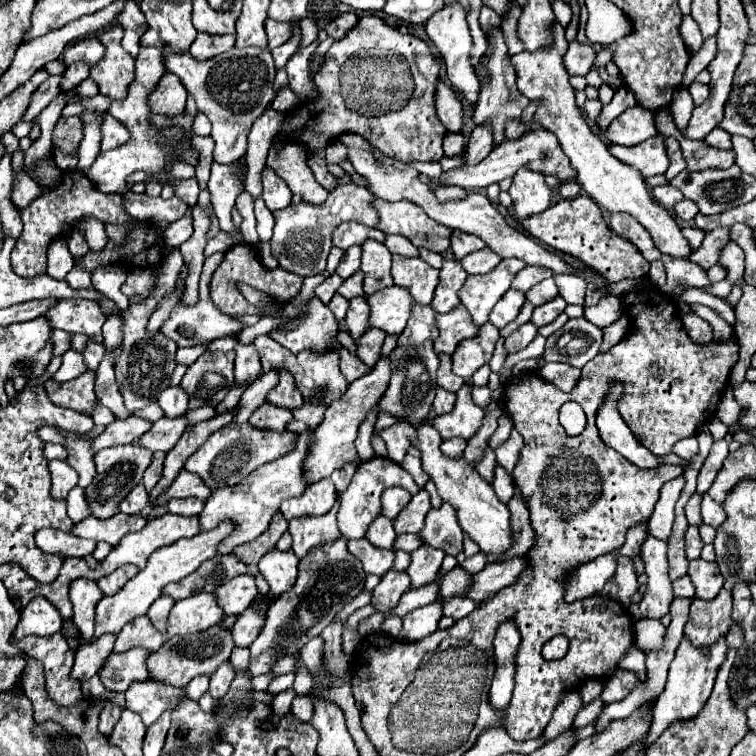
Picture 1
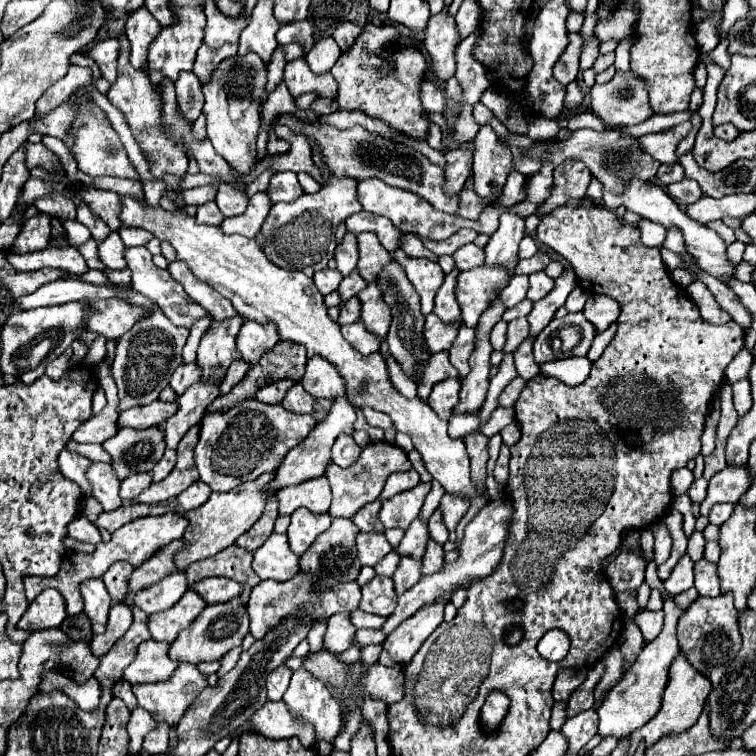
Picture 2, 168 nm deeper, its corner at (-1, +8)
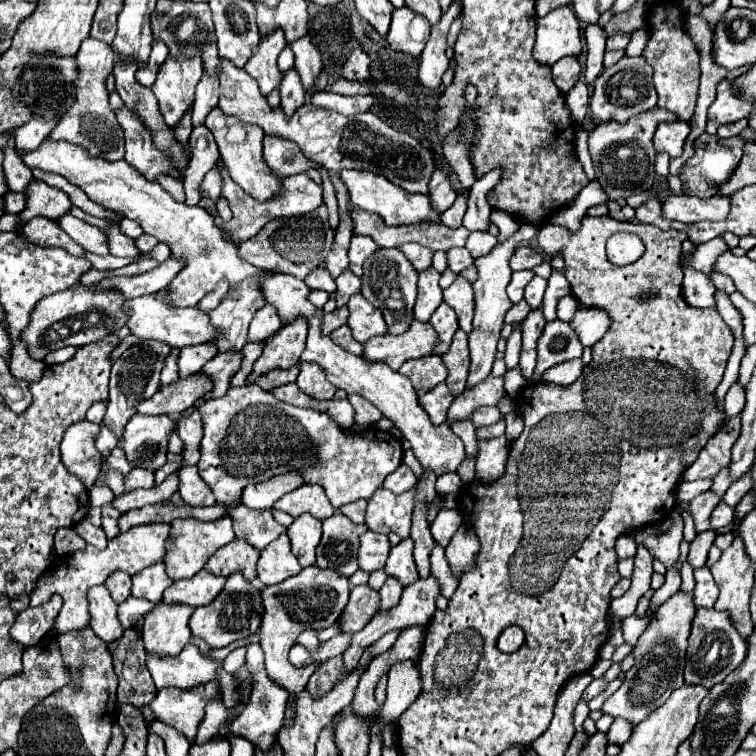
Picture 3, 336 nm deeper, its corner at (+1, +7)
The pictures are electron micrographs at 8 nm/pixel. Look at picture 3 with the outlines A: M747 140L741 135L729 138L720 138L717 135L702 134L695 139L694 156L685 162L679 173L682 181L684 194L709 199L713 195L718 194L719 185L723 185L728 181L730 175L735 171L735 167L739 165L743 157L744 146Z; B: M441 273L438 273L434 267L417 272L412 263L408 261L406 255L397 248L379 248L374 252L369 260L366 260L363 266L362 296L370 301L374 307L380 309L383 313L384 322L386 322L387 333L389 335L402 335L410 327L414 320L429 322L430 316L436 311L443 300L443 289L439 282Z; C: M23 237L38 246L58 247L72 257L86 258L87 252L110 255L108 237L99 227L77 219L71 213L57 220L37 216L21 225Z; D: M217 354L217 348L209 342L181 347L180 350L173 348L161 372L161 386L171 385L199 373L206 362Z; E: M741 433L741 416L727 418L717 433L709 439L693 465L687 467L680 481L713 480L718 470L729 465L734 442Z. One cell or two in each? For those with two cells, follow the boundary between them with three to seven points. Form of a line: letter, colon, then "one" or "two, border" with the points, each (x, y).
A: one
B: two, border (417, 272), (416, 298), (412, 310), (415, 319)
C: two, border (57, 220), (57, 223), (87, 251)
D: two, border (179, 350), (176, 356), (177, 376), (179, 379)
E: one

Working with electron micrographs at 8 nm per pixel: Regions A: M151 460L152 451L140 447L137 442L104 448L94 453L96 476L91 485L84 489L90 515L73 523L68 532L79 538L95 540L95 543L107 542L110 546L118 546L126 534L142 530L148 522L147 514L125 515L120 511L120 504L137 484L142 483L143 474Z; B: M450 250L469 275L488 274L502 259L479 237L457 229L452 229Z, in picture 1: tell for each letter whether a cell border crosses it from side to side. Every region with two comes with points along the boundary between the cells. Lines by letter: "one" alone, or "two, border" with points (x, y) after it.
A: two, border (120, 511), (106, 518), (90, 515)
B: two, border (486, 247), (470, 251), (459, 260)

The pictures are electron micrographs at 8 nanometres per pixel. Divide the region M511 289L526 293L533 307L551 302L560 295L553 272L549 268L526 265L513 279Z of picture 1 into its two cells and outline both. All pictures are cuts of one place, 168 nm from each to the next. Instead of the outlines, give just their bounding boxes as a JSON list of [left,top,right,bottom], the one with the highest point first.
[[511,265,554,293],[526,276,560,307]]

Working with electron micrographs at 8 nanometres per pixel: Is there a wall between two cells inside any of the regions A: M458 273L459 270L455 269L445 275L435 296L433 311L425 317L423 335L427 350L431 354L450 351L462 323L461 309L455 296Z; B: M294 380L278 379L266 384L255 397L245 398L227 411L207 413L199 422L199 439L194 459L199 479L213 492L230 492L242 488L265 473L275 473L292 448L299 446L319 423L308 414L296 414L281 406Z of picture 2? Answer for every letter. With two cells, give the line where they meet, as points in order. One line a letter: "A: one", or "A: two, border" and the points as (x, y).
A: two, border (433, 311), (445, 323), (460, 323)
B: two, border (254, 397), (266, 403), (280, 404)

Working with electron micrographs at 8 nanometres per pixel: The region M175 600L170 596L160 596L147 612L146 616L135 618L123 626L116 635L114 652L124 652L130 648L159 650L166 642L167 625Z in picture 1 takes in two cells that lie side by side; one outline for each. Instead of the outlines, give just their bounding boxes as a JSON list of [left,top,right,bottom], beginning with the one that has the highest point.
[[146,595,175,635],[114,615,165,652]]

